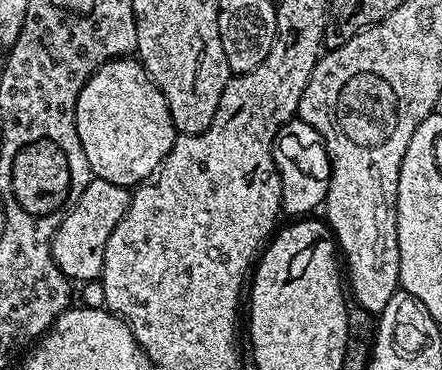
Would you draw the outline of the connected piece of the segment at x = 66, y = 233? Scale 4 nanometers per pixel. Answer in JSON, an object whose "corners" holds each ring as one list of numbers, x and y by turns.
{"corners":[[93,177,86,184,82,196,78,196,52,237,52,259,69,280,95,283,99,279,106,240,110,240,110,232,118,228,118,220,126,216,126,208,130,208,131,199,129,187,110,184,110,180]]}

